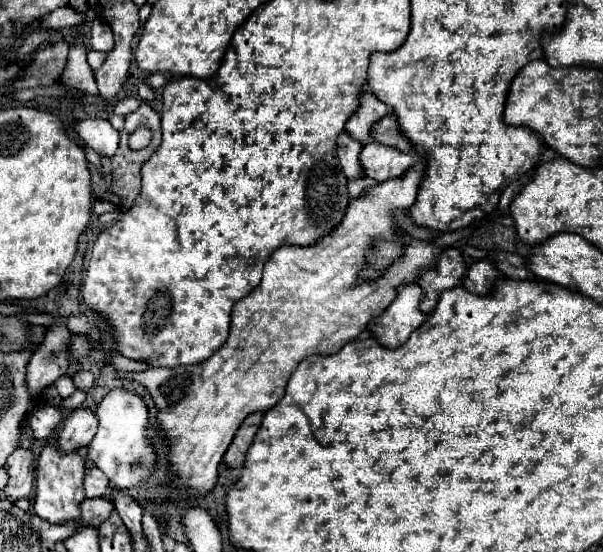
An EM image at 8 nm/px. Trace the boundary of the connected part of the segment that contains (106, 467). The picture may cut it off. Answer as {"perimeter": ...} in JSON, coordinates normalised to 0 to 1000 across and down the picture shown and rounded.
{"perimeter":[[[206,705],[182,708],[169,730],[159,737],[159,759],[163,759],[163,781],[146,806],[143,828],[166,846],[182,875],[189,875],[199,886],[219,886],[239,871],[245,871],[252,850],[255,850],[255,817],[249,799],[242,795],[242,770],[245,770],[245,741],[239,726],[212,712]]]}

